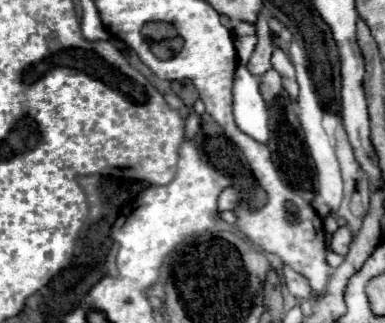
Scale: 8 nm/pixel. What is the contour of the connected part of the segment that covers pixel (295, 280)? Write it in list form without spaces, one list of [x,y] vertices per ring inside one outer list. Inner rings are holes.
[[[284,265],[282,277],[284,277],[284,281],[286,281],[288,291],[290,291],[294,297],[298,297],[298,299],[304,297],[304,299],[310,299],[310,301],[312,301],[312,297],[310,297],[310,285],[308,285],[308,281],[306,281],[300,273],[296,273],[294,269],[290,269],[290,267]]]

